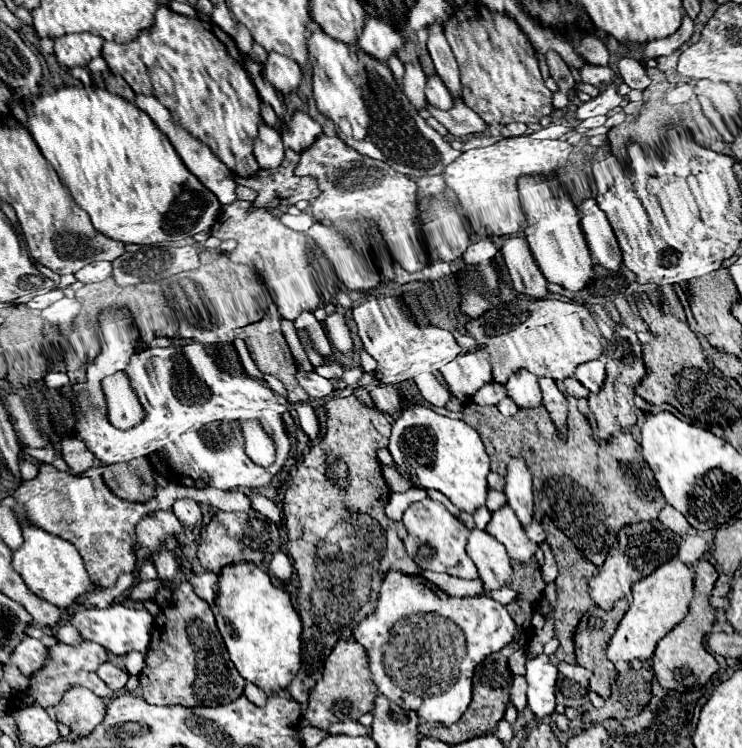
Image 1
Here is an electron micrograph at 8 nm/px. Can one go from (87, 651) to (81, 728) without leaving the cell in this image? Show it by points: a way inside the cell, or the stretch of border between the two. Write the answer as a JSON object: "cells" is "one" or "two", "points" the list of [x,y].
{"cells":"two","points":[[46,709],[48,706],[56,705],[68,688],[77,685],[89,688],[102,699]]}

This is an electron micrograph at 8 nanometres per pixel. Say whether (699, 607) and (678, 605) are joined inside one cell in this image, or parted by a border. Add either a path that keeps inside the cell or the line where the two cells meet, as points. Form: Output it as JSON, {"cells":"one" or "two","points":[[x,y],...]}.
{"cells":"two","points":[[650,661],[654,655],[657,643],[688,615],[690,602],[694,599],[695,572],[691,566]]}

